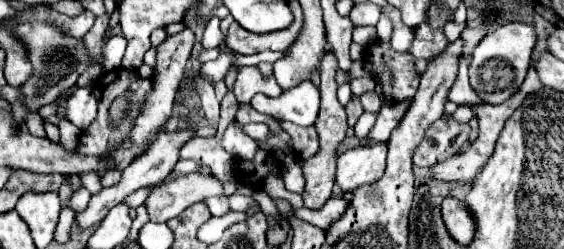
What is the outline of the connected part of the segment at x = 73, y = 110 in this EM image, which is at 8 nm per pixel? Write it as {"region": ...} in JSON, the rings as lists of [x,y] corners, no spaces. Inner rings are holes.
{"region":[[[79,88],[75,96],[67,102],[65,118],[73,122],[79,130],[85,130],[97,116],[97,100],[91,94],[91,88]]]}

